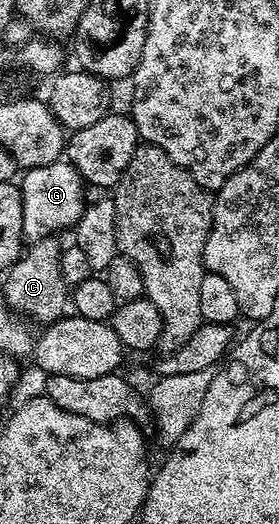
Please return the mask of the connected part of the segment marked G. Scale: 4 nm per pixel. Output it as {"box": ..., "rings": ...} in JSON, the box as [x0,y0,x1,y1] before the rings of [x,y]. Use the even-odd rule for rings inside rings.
{"box":[19,160,87,244],"rings":[[[62,160],[49,164],[47,168],[24,171],[25,179],[19,182],[23,200],[23,232],[25,242],[32,244],[44,238],[60,235],[60,230],[76,227],[87,207],[86,187],[77,176],[77,171]],[[85,189],[85,190],[84,190]]]}

